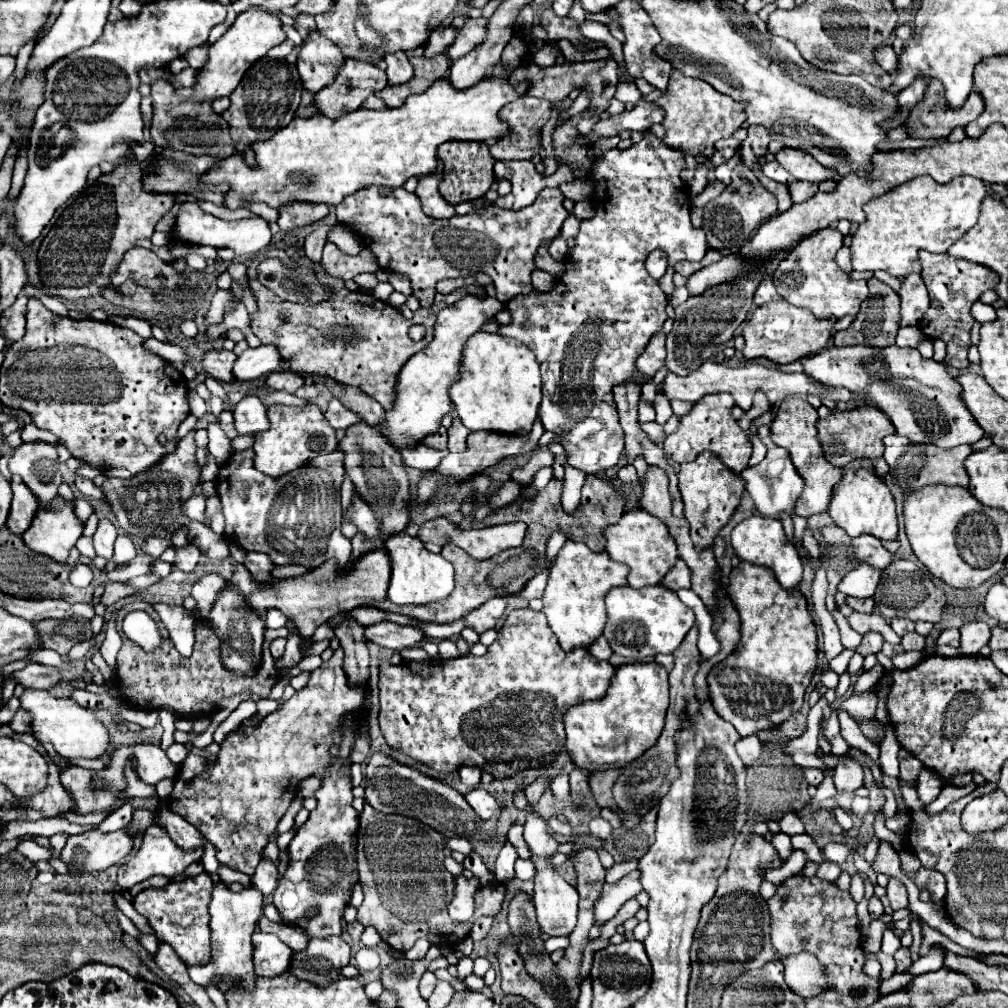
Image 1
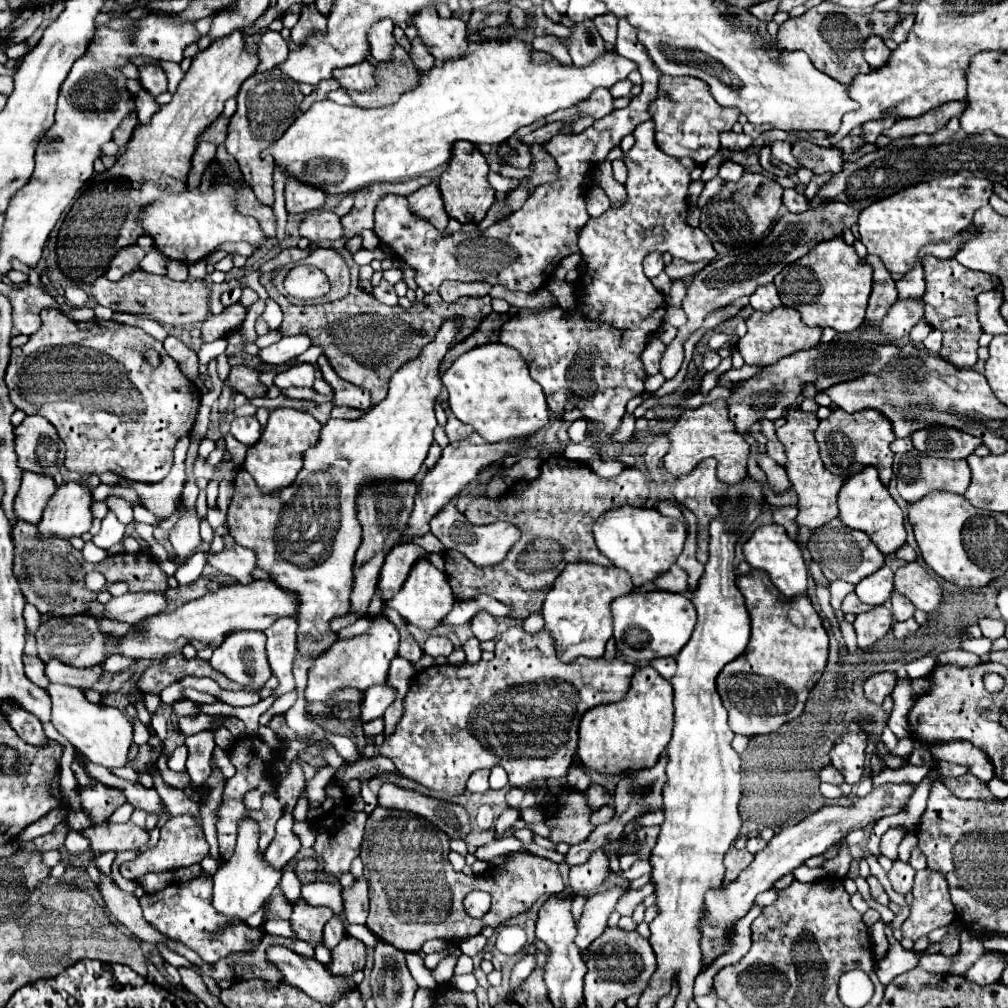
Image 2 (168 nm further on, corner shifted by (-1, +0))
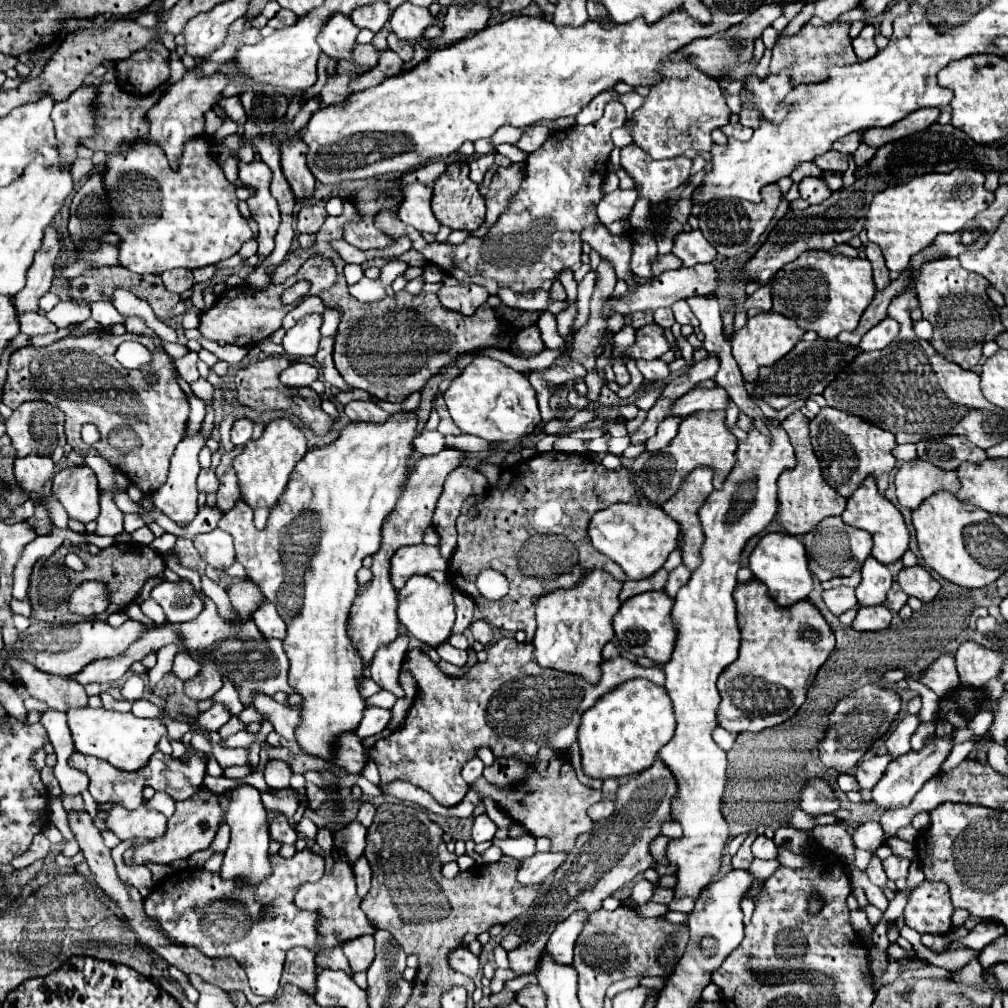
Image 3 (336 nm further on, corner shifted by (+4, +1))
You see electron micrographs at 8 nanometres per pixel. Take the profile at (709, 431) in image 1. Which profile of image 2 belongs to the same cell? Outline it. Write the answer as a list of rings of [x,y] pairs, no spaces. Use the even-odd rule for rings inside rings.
[[[725,400],[703,404],[697,410],[685,410],[677,420],[677,424],[669,430],[669,440],[671,440],[671,448],[669,454],[663,456],[663,468],[673,476],[689,474],[707,456],[713,456],[717,460],[717,472],[721,482],[737,484],[747,476],[749,444],[737,432],[737,428],[733,428]]]

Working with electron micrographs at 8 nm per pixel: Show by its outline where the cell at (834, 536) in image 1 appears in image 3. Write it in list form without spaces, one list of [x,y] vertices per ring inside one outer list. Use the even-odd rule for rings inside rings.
[[[828,517],[820,521],[820,525],[814,527],[810,533],[804,535],[804,547],[806,547],[810,571],[820,581],[828,581],[832,577],[848,577],[858,567],[862,567],[862,563],[870,557],[872,537],[868,535],[868,531],[844,525],[840,517]]]

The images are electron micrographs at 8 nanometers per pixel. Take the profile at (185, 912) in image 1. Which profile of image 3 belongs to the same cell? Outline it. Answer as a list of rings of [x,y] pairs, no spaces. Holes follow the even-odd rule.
[[[312,849],[296,851],[292,859],[282,859],[280,855],[272,855],[270,859],[272,875],[264,883],[260,883],[260,887],[232,887],[232,883],[224,883],[220,879],[220,873],[186,871],[186,877],[172,875],[162,885],[156,885],[152,893],[144,899],[146,915],[152,917],[168,937],[174,937],[184,945],[198,947],[210,957],[234,957],[240,965],[248,969],[250,989],[256,995],[264,997],[274,997],[284,965],[284,955],[288,949],[300,945],[318,953],[322,947],[322,935],[316,927],[318,913],[298,909],[294,905],[294,895],[300,889],[300,885],[308,881],[318,881],[324,875],[324,859],[316,855]]]

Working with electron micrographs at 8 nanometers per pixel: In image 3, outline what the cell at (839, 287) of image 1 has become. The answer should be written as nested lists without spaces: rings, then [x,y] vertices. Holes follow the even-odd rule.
[[[806,251],[782,267],[770,281],[774,311],[794,319],[804,331],[816,331],[820,339],[836,339],[842,331],[854,331],[864,309],[874,299],[872,263],[828,251]]]

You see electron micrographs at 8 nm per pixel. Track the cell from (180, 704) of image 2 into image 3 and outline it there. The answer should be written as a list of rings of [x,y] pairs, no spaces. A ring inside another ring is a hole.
[[[223,677],[223,686],[221,689],[218,689],[210,699],[214,701],[214,705],[216,705],[216,703],[225,705],[226,709],[228,709],[232,715],[238,715],[245,707],[241,703],[233,683],[226,677]]]

